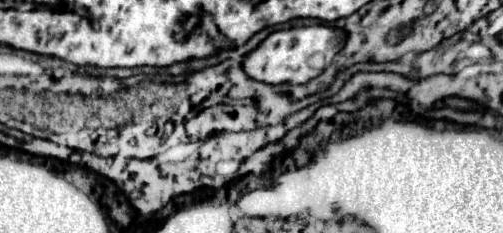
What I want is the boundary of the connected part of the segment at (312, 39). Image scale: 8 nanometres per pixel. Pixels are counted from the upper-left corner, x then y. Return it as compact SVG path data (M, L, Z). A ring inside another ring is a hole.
M313 25L313 27L295 27L295 29L283 29L271 33L251 55L245 57L243 69L247 71L249 77L271 83L271 85L281 85L281 83L293 83L293 85L303 85L323 73L325 67L331 65L335 57L335 49L331 49L329 41L335 35L335 29L325 27L325 25Z

